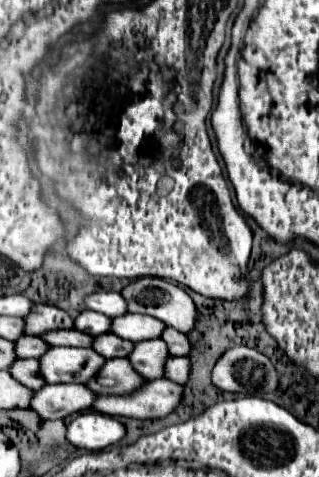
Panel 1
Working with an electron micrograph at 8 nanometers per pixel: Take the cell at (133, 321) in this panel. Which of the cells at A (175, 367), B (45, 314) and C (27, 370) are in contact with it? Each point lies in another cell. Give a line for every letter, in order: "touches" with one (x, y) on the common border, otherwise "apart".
A: apart
B: apart
C: apart

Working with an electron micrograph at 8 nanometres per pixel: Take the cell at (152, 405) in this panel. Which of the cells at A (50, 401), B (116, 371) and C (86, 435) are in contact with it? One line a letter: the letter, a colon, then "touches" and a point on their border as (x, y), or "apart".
A: touches (94, 402)
B: touches (123, 395)
C: touches (106, 413)

